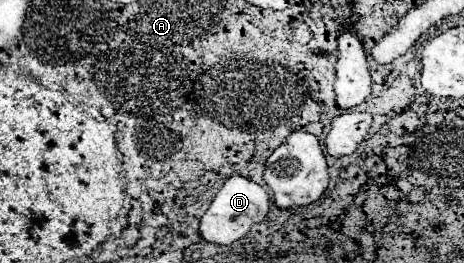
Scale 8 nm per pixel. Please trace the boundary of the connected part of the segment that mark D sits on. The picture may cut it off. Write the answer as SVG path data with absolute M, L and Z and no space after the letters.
M233 175L225 181L225 185L213 197L213 203L209 205L207 213L199 219L199 235L209 243L229 245L229 243L241 239L251 229L251 225L255 225L259 221L265 221L267 211L269 211L267 191L261 185L247 179L247 177Z

